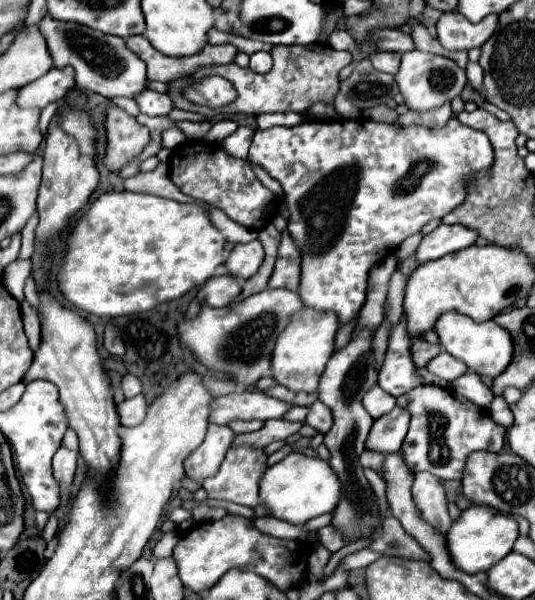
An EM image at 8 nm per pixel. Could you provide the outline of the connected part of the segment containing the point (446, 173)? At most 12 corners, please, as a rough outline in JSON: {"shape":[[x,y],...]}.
{"shape":[[372,119],[256,129],[304,305],[368,271],[466,197],[486,135]]}

